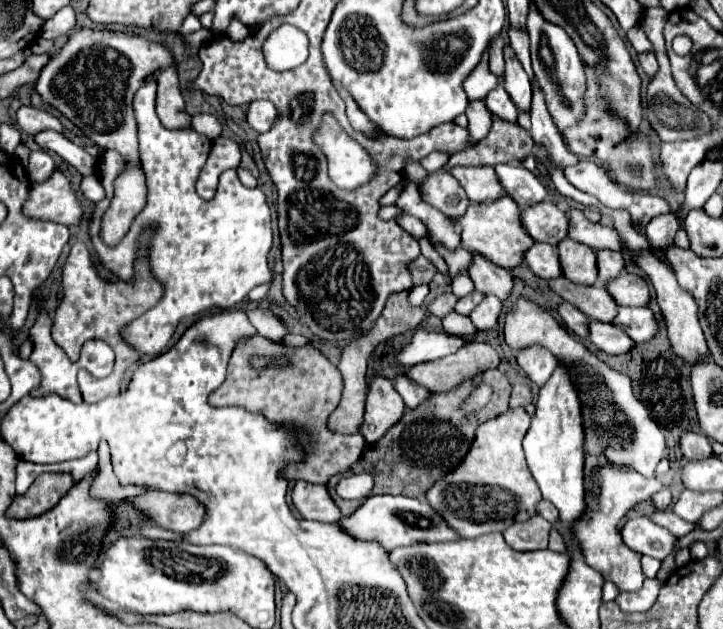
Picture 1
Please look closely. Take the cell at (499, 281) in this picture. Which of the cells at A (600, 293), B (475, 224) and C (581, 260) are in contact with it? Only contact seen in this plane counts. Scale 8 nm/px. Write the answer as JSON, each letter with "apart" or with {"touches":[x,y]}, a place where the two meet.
{"A":"apart","B":{"touches":[493,261]},"C":"apart"}

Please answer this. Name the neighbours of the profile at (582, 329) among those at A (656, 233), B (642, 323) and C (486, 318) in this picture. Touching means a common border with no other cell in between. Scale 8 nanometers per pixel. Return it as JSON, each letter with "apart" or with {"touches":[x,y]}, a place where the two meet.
{"A":"apart","B":"apart","C":"apart"}

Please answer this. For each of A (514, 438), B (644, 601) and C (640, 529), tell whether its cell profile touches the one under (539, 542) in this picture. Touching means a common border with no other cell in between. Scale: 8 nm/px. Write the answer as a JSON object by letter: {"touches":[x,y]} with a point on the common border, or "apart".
{"A":{"touches":[519,522]},"B":"apart","C":"apart"}

